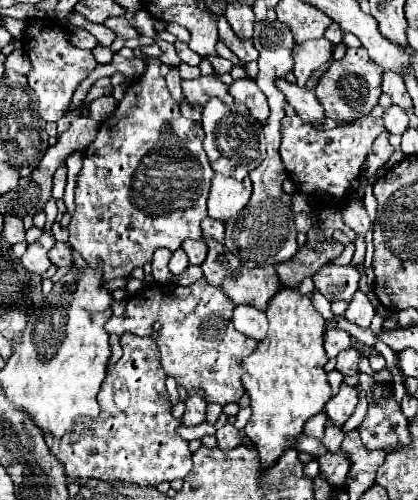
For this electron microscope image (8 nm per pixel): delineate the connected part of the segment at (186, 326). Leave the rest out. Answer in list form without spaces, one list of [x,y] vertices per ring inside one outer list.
[[[204,278],[190,286],[176,286],[174,282],[148,284],[140,292],[112,302],[112,318],[108,320],[106,330],[116,332],[118,336],[124,332],[152,336],[154,322],[160,322],[156,344],[162,354],[164,372],[188,394],[202,392],[206,402],[224,406],[242,398],[244,386],[240,362],[258,346],[256,340],[232,326],[232,310],[234,302]]]

